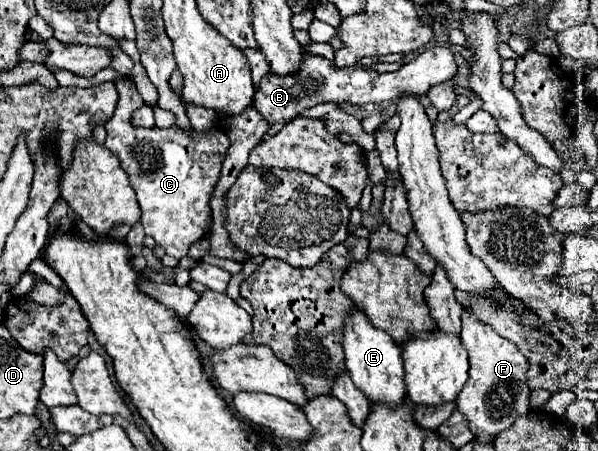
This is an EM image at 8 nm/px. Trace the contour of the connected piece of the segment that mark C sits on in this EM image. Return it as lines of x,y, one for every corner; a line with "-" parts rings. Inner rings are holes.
130,79
116,81
118,103
110,121
106,121
106,147
118,155
122,169
128,173
132,189
136,191
142,209
142,225
146,235
154,237
156,245
164,247
168,255
182,259
190,245
208,233
212,223
210,197
218,183
222,159
230,139
222,127
212,127
208,135
186,135
180,127
170,129
140,129
130,123
132,113
144,105
136,85

